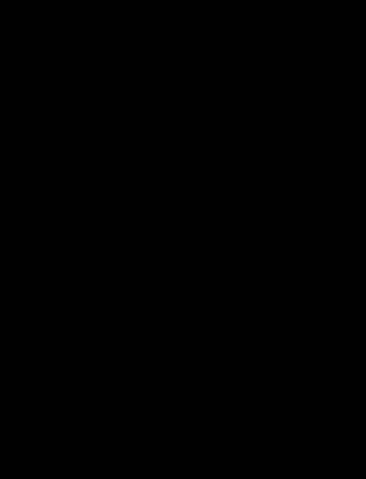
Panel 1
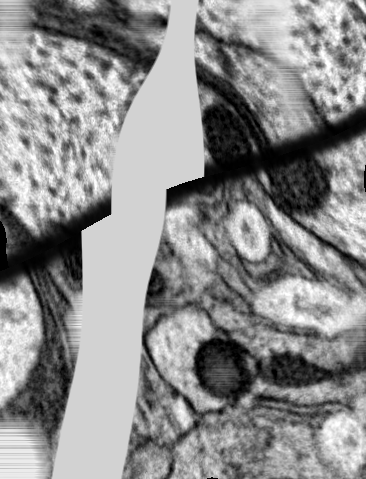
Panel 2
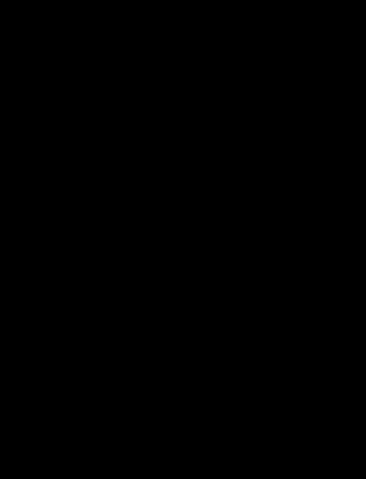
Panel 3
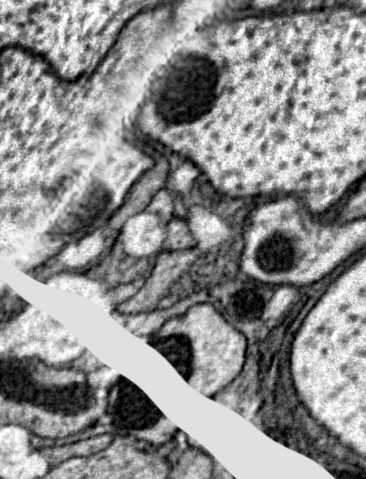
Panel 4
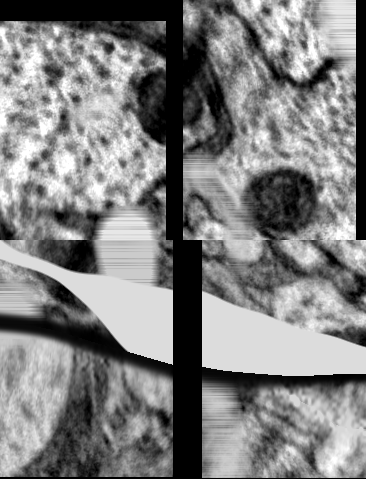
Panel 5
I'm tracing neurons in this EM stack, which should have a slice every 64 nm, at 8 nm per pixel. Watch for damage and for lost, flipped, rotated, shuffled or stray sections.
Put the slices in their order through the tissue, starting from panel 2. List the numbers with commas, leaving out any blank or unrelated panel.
2, 5, 4

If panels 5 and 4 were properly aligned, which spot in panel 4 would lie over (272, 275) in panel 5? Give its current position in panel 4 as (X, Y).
(115, 270)

